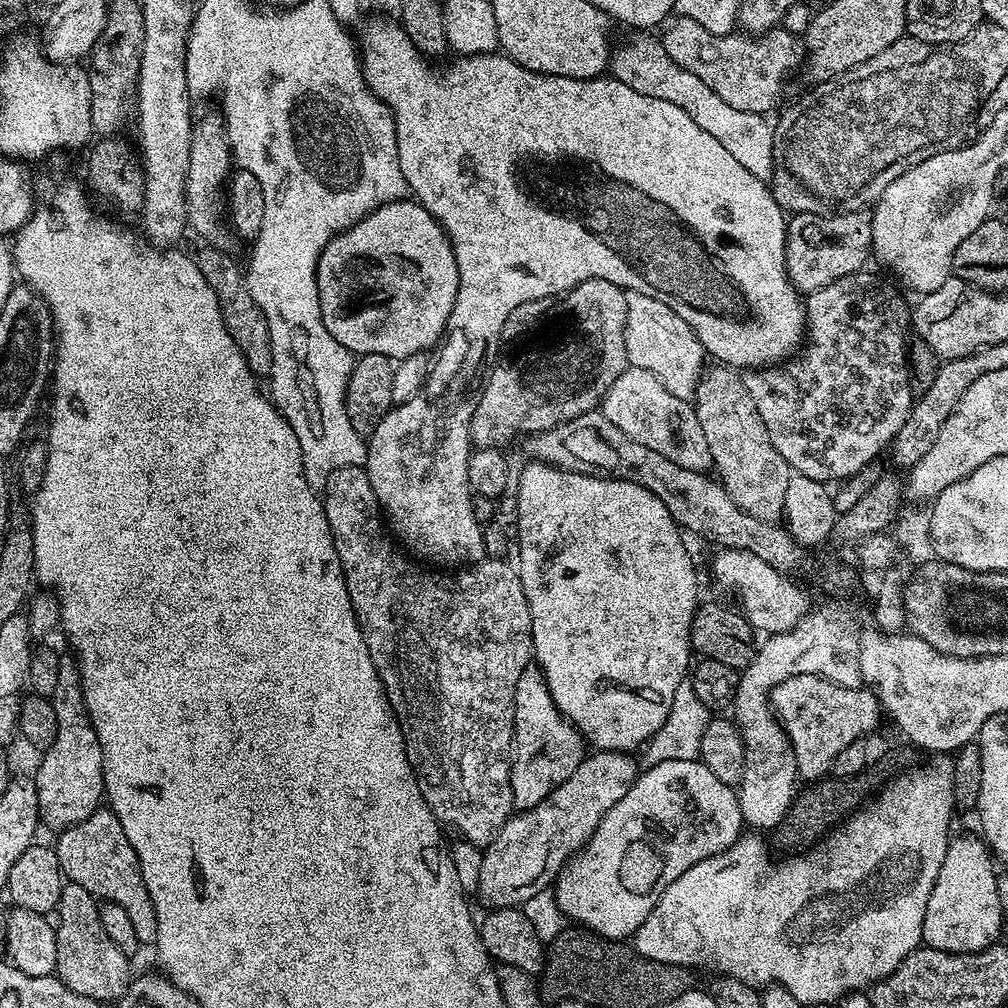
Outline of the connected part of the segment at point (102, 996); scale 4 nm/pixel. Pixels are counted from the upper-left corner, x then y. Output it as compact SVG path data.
M65 883L54 916L58 942L55 975L63 984L70 986L74 994L101 1002L119 1001L133 979L134 971L128 965L131 964L129 957L124 956L122 950L118 950L118 946L114 946L114 942L110 942L110 937L106 935L96 897L90 894L90 890L82 890L82 886Z

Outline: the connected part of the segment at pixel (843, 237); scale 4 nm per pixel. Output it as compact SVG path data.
M867 211L833 212L827 216L795 213L787 221L784 271L797 292L807 294L828 287L836 279L853 275L865 267L872 251L872 217Z

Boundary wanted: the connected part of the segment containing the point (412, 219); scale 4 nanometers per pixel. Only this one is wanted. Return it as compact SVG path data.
M405 198L396 200L392 204L381 204L379 208L372 211L370 215L364 216L357 224L332 237L332 240L320 255L320 261L316 267L316 281L318 282L318 302L320 303L322 322L326 326L326 330L330 330L330 334L334 334L334 338L338 342L342 342L342 346L346 346L353 354L359 354L360 356L382 354L383 356L389 356L393 362L399 362L402 358L412 354L435 349L441 343L448 327L452 307L456 304L460 279L458 278L458 266L454 258L452 244L443 228L437 224L433 216L419 202L412 198Z

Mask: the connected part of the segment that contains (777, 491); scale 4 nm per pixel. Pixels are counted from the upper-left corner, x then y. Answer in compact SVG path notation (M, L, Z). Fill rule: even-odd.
M727 366L712 367L701 376L694 401L698 423L710 445L712 468L717 472L715 475L719 483L723 484L726 494L734 498L742 511L749 512L754 518L760 518L762 522L776 524L784 514L787 483L790 482L793 471L788 467L786 458L782 458L782 454L774 450L774 442L770 442L770 434L758 414L758 406L754 406L754 398L750 398L750 390L746 390L741 373Z

